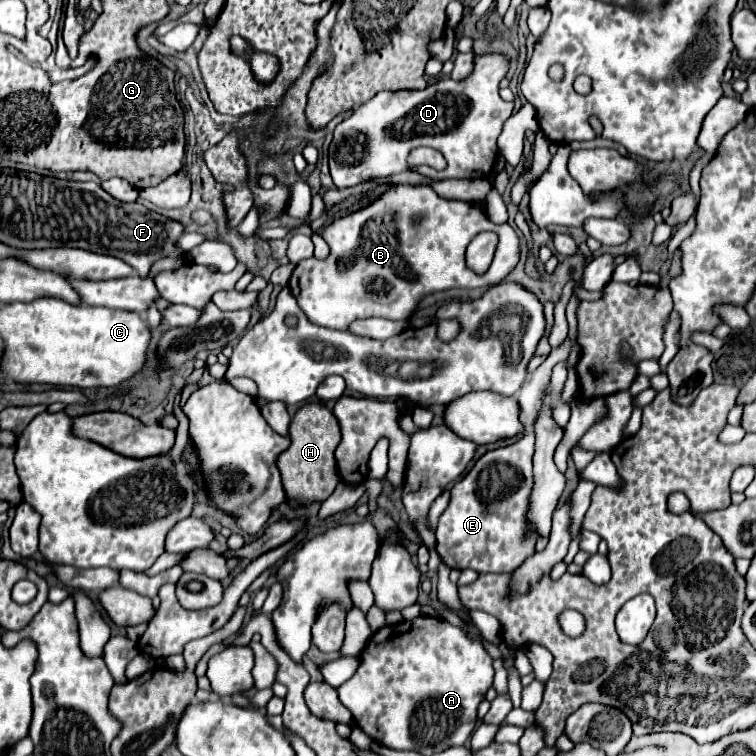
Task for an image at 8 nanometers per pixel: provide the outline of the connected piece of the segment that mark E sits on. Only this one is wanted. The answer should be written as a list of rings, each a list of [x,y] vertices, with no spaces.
[[[566,337],[566,341],[560,347],[554,347],[550,351],[550,355],[546,357],[546,361],[530,375],[528,383],[524,383],[520,387],[520,391],[514,395],[516,401],[522,407],[520,413],[520,421],[524,421],[524,437],[518,439],[514,445],[508,447],[500,447],[494,451],[488,451],[486,455],[482,455],[474,467],[450,489],[450,503],[444,509],[444,513],[438,519],[438,529],[436,529],[436,551],[442,559],[444,565],[448,565],[450,569],[474,569],[478,573],[512,573],[514,569],[518,569],[528,557],[532,557],[534,547],[538,537],[528,537],[528,533],[524,533],[524,525],[528,525],[528,521],[524,521],[524,513],[528,513],[528,493],[532,493],[532,457],[534,457],[534,431],[532,431],[532,423],[536,419],[538,407],[540,407],[540,397],[544,395],[544,387],[550,383],[550,373],[552,367],[558,361],[568,359],[572,349],[572,339]]]

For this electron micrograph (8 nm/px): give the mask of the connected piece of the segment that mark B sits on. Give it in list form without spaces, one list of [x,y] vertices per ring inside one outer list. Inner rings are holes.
[[[392,185],[390,191],[386,191],[384,195],[380,195],[380,197],[378,197],[376,201],[372,201],[368,207],[364,207],[364,209],[360,209],[360,211],[356,211],[356,213],[350,213],[350,215],[346,215],[346,217],[334,219],[330,225],[326,225],[326,227],[322,229],[322,237],[324,237],[324,241],[328,241],[328,245],[330,245],[330,257],[328,257],[326,261],[318,261],[318,259],[314,259],[314,257],[300,261],[300,263],[296,265],[296,269],[294,269],[294,273],[292,273],[288,285],[289,288],[292,289],[292,295],[296,301],[298,301],[298,305],[302,307],[302,311],[304,311],[314,323],[318,323],[318,325],[322,325],[322,327],[330,327],[330,329],[340,329],[340,331],[348,329],[348,325],[350,325],[352,321],[356,321],[356,319],[366,319],[366,317],[386,317],[386,319],[394,319],[394,321],[396,321],[396,319],[408,321],[408,319],[412,317],[414,309],[418,307],[418,303],[420,303],[428,293],[438,293],[438,291],[442,291],[442,289],[454,289],[454,287],[476,289],[476,287],[484,287],[484,285],[496,285],[496,283],[500,283],[500,281],[514,269],[514,265],[518,263],[518,237],[516,237],[516,233],[514,233],[514,229],[512,229],[510,225],[494,225],[494,223],[486,217],[484,209],[478,207],[476,203],[464,203],[464,201],[442,199],[440,195],[436,195],[436,193],[434,193],[430,187],[426,187],[426,185]],[[416,215],[420,217],[418,223],[414,223],[414,217],[416,217]],[[482,231],[494,231],[494,233],[498,235],[498,245],[496,245],[494,261],[492,261],[492,265],[488,267],[488,271],[486,271],[484,275],[476,275],[472,269],[466,267],[466,263],[464,263],[464,251],[466,251],[466,245],[472,241],[472,237],[476,237],[476,235],[482,233]]]

